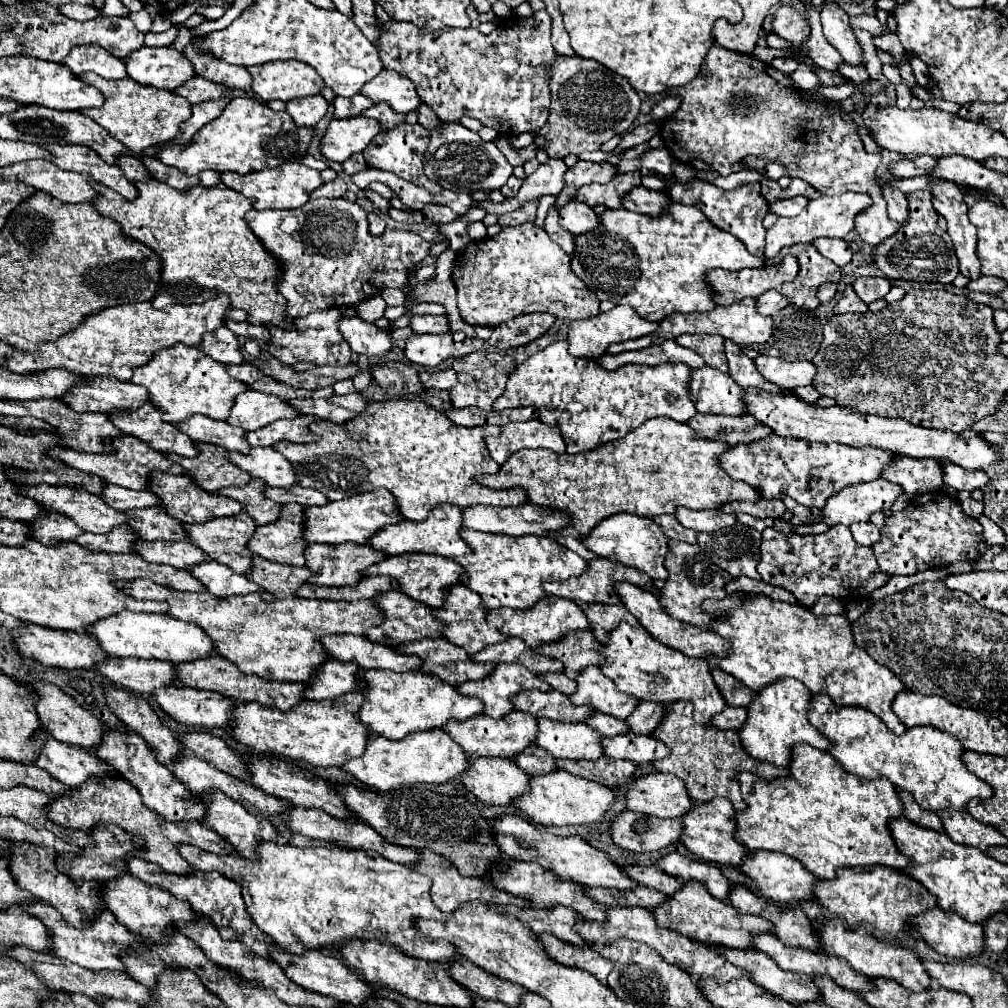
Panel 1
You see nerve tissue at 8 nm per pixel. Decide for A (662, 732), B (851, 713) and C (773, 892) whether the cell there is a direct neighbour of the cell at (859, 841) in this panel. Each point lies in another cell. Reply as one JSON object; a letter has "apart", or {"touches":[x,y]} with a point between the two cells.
{"A":{"touches":[740,790]},"B":{"touches":[861,776]},"C":{"touches":[793,858]}}

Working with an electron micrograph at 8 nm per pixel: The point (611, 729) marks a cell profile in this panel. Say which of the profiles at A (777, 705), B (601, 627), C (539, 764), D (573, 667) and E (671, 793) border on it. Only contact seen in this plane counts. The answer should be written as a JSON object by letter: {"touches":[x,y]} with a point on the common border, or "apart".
{"A":"apart","B":"apart","C":"apart","D":"apart","E":"apart"}

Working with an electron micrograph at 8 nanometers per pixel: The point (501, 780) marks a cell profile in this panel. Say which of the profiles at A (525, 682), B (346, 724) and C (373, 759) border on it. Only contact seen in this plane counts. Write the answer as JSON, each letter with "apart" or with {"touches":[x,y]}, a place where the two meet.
{"A":"apart","B":"apart","C":{"touches":[467,769]}}

